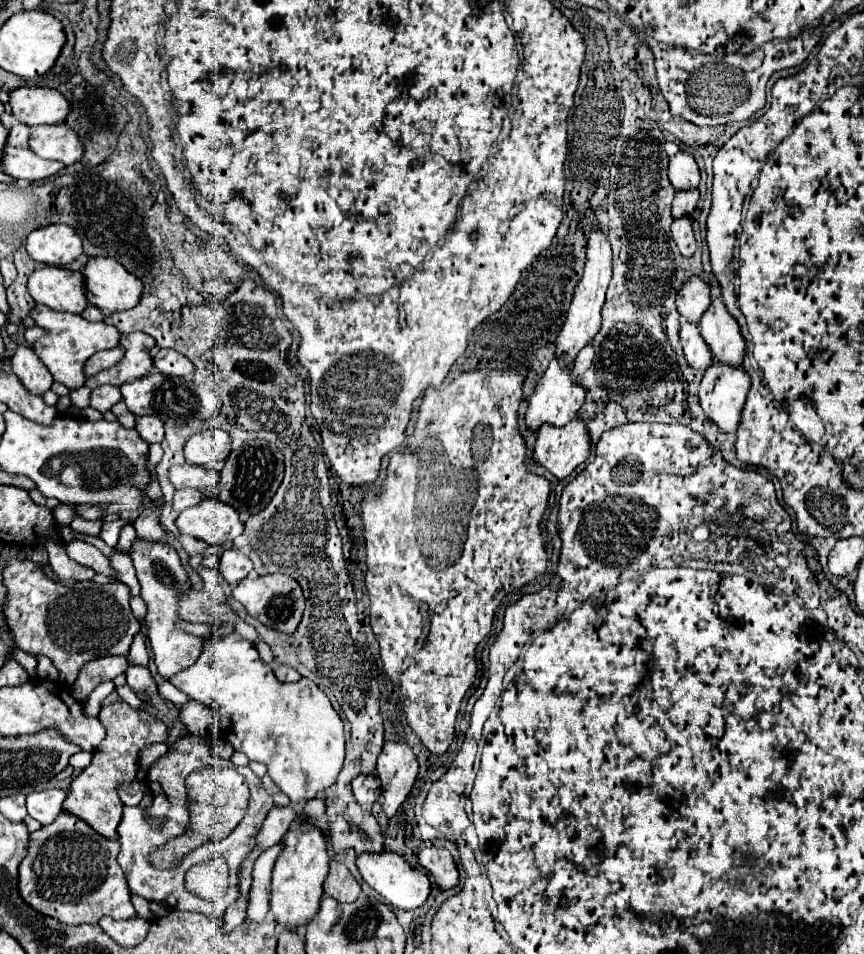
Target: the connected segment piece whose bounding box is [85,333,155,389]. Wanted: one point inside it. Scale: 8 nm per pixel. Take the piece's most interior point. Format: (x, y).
(137, 361)

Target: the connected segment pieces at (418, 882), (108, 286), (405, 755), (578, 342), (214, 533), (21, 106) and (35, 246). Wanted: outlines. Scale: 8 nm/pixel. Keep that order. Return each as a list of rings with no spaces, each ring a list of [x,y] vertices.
[[[363,853],[357,857],[357,867],[361,877],[367,885],[371,885],[391,907],[403,909],[403,911],[415,911],[425,905],[429,893],[431,893],[431,881],[429,875],[411,867],[399,853]]]
[[[89,257],[83,267],[87,299],[105,313],[125,311],[141,297],[141,279],[109,257]]]
[[[385,741],[377,759],[377,775],[381,781],[381,805],[387,817],[393,817],[409,797],[417,781],[417,759],[407,743]]]
[[[593,233],[589,237],[587,243],[587,263],[585,263],[585,273],[583,279],[579,281],[575,295],[573,295],[573,303],[567,311],[567,319],[565,325],[559,331],[557,337],[557,357],[563,357],[563,363],[573,363],[573,359],[577,357],[577,353],[597,335],[599,327],[601,327],[601,305],[605,303],[605,291],[611,279],[611,247],[609,241],[605,239],[603,233]]]
[[[203,499],[201,503],[181,511],[175,525],[185,535],[203,539],[209,545],[227,543],[225,547],[243,533],[243,523],[239,521],[237,511],[217,499]]]
[[[17,87],[9,93],[9,103],[13,115],[29,127],[63,123],[69,113],[65,97],[49,87]]]
[[[53,223],[31,231],[27,235],[25,247],[33,261],[45,265],[65,265],[83,253],[81,239],[69,225],[63,223]]]

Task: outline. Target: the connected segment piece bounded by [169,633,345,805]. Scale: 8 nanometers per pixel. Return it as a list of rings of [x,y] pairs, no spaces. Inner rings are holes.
[[[237,633],[229,635],[211,635],[205,641],[205,649],[201,657],[187,669],[169,677],[177,689],[187,693],[191,699],[217,707],[221,715],[223,739],[235,747],[235,751],[245,753],[251,761],[259,761],[267,765],[269,777],[275,785],[289,797],[293,805],[309,799],[315,799],[317,793],[325,791],[343,769],[345,761],[345,737],[343,723],[337,711],[331,707],[329,697],[309,679],[299,679],[297,683],[281,683],[273,675],[273,671],[263,665],[253,643],[243,639]]]

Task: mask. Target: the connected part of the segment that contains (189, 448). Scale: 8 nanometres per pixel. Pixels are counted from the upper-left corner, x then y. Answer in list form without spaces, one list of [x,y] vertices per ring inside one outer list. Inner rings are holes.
[[[207,429],[195,433],[185,443],[185,459],[193,465],[203,467],[221,467],[231,453],[231,439],[227,431],[221,429]]]

